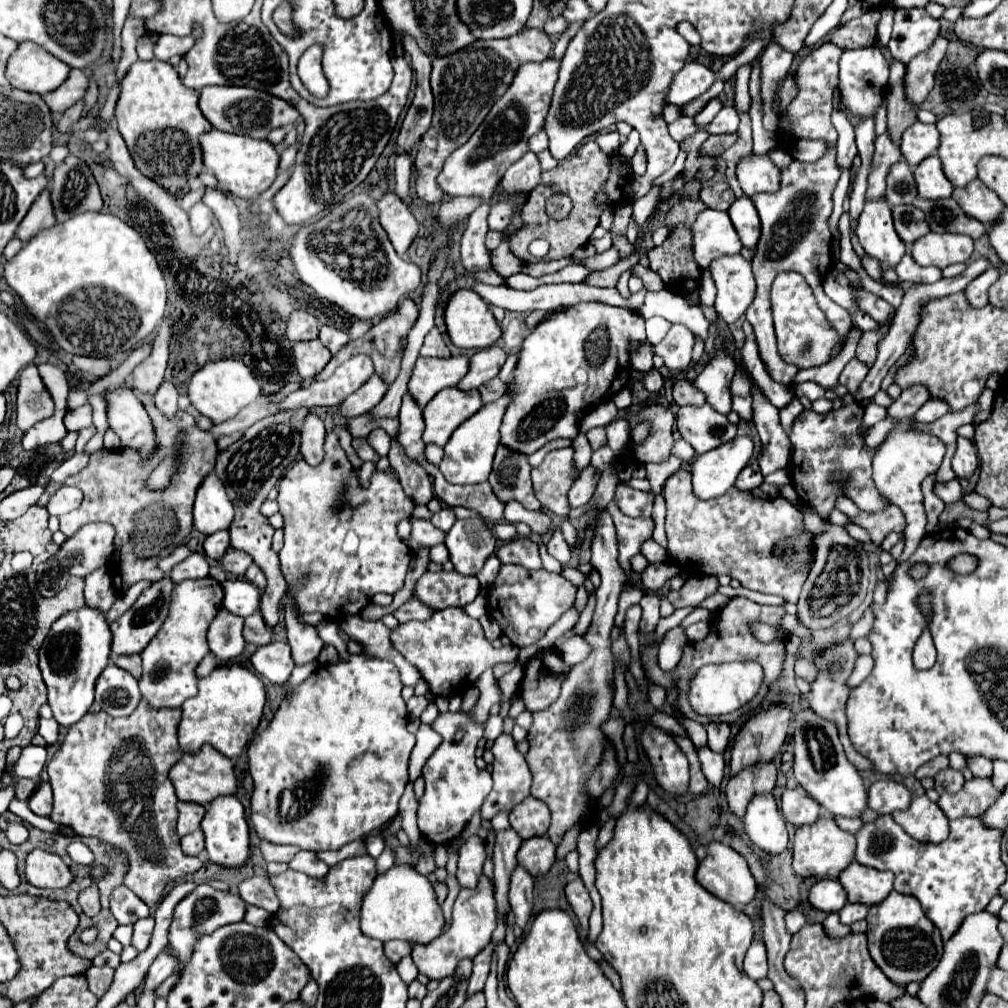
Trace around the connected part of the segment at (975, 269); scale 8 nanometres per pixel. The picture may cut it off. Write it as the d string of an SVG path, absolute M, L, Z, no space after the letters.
M977 258L977 260L973 260L971 264L967 264L967 268L963 270L963 274L959 274L959 276L955 276L955 278L941 278L941 280L935 282L935 284L921 284L921 286L917 286L917 288L907 290L905 296L903 296L903 302L901 302L901 306L899 306L899 310L897 310L897 314L895 314L895 318L893 318L891 330L889 330L887 336L879 342L877 362L875 362L875 366L869 370L869 374L865 376L865 380L861 382L859 390L853 394L853 400L855 400L855 402L865 402L865 400L869 400L869 398L875 396L875 392L879 390L879 386L881 386L883 378L887 376L889 368L891 368L891 366L901 358L901 354L905 352L911 334L913 334L913 330L917 328L919 312L921 312L921 304L923 304L923 302L927 302L927 300L931 300L931 298L943 298L943 296L949 296L949 294L955 294L955 292L963 292L965 286L967 286L971 280L975 280L981 272L985 272L989 266L991 266L991 262L989 262L987 258Z

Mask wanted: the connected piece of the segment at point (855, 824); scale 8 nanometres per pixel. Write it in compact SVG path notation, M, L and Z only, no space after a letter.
M835 818L835 822L837 822L837 826L839 828L843 828L843 830L847 832L851 832L851 834L855 834L859 828L861 828L861 818Z

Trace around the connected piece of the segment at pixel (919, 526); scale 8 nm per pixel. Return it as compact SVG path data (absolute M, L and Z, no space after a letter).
M913 418L899 420L895 428L887 434L887 438L881 442L875 458L873 458L873 480L875 486L881 490L883 496L887 496L895 506L901 508L905 514L905 550L899 556L899 564L907 562L909 556L917 550L919 542L927 534L927 518L925 518L925 508L923 508L923 494L921 494L921 482L929 476L935 474L941 466L941 460L945 456L945 444L929 434L923 432L913 432L911 430Z

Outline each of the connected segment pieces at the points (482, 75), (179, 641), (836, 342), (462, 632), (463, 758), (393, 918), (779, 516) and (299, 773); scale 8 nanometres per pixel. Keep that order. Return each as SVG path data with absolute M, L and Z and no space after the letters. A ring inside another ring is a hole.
M523 28L515 36L501 40L475 40L453 54L433 58L431 88L435 98L435 112L431 128L421 136L417 156L415 156L415 182L413 190L417 198L427 204L441 202L447 194L437 184L437 174L443 168L445 158L463 146L467 138L479 128L479 124L489 114L493 102L509 88L513 74L523 62L543 62L551 56L553 44L543 30Z
M211 576L201 580L183 580L175 584L169 616L163 622L161 630L155 634L153 642L149 642L149 646L141 654L143 676L139 680L139 688L149 708L153 710L179 708L183 704L183 692L185 696L189 696L187 692L191 688L195 690L195 682L183 678L195 674L197 664L211 652L207 646L207 628L215 618L221 602L223 602L223 588Z
M781 272L771 286L771 306L777 334L777 348L785 362L803 368L813 368L829 362L833 358L833 350L845 344L845 338L833 330L825 314L819 310L817 300L813 296L811 286L797 272ZM809 344L809 350L805 346Z
M463 608L437 610L425 622L397 624L393 628L393 646L405 656L407 662L419 668L421 676L427 680L429 690L435 696L453 696L457 690L463 692L465 678L469 690L483 670L499 662L513 662L513 658L519 654L519 648L515 646L503 646L501 650L495 650L485 638L479 620L467 618Z
M445 712L439 714L429 724L437 734L441 734L443 742L441 746L431 754L427 764L423 766L423 780L425 780L425 794L419 802L417 810L417 822L419 832L433 844L449 844L453 838L457 838L465 824L471 820L471 816L481 808L483 800L487 798L491 790L491 774L489 770L479 770L475 766L475 750L479 740L483 738L485 722L477 722L473 714L457 714L457 712ZM457 730L463 730L463 738L457 740Z
M393 866L385 874L377 876L373 888L363 898L361 930L369 938L381 942L405 940L411 944L429 944L443 934L445 918L437 904L433 884L427 876L417 874L411 866Z
M687 470L675 472L663 486L663 498L667 502L667 516L665 516L665 532L667 532L667 552L669 558L681 566L685 572L695 572L699 576L721 576L727 574L741 582L741 586L765 594L777 594L785 602L797 602L801 588L807 580L807 570L793 570L787 562L779 556L773 556L773 544L781 538L793 536L803 530L803 516L801 512L785 498L753 498L749 492L741 492L737 488L729 488L723 496L713 500L699 500L693 498L691 492L691 474Z
M333 620L321 622L317 630L323 642L337 648L339 662L317 668L305 682L295 686L281 700L269 726L253 738L247 750L249 772L255 784L251 796L251 822L255 832L273 844L295 844L311 852L339 850L397 816L399 798L409 782L409 754L415 746L415 736L407 732L409 714L401 696L403 684L397 668L391 662L365 658L365 654L349 654Z

